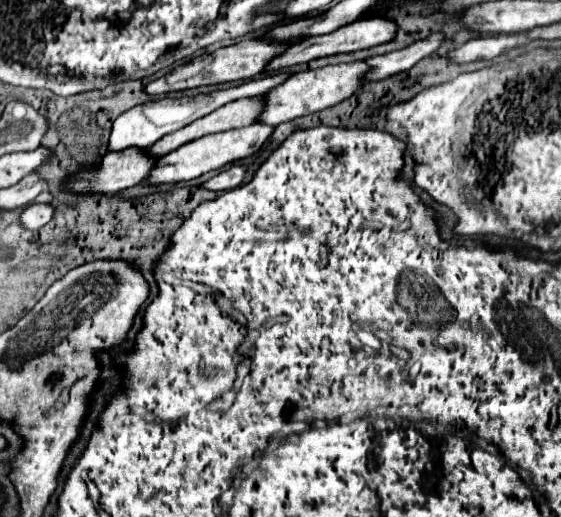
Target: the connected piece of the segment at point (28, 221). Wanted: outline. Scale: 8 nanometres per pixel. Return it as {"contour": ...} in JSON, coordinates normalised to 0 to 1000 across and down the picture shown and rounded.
{"contour":[[[61,393],[61,397],[50,397],[39,412],[36,412],[36,435],[43,443],[53,443],[53,447],[64,447],[71,439],[78,439],[82,431],[89,431],[96,416],[96,404],[93,397],[78,397],[78,393]]]}

